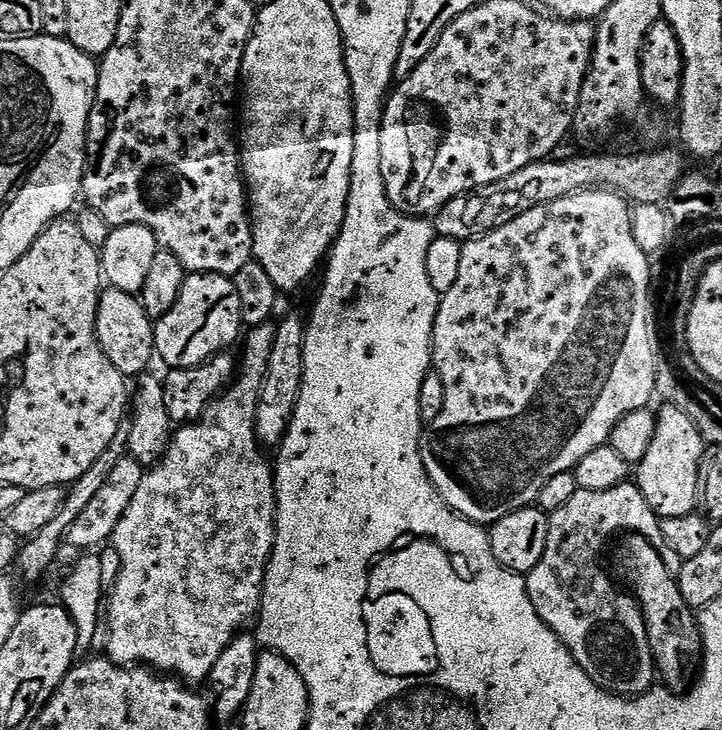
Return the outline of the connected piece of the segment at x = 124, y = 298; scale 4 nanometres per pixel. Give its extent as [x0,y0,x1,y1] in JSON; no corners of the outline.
[96,287,154,378]

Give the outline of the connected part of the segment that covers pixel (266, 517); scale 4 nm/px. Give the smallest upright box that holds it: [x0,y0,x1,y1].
[106,323,276,682]

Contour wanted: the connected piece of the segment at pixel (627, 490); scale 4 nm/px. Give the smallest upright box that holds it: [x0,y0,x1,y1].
[526,483,660,698]

